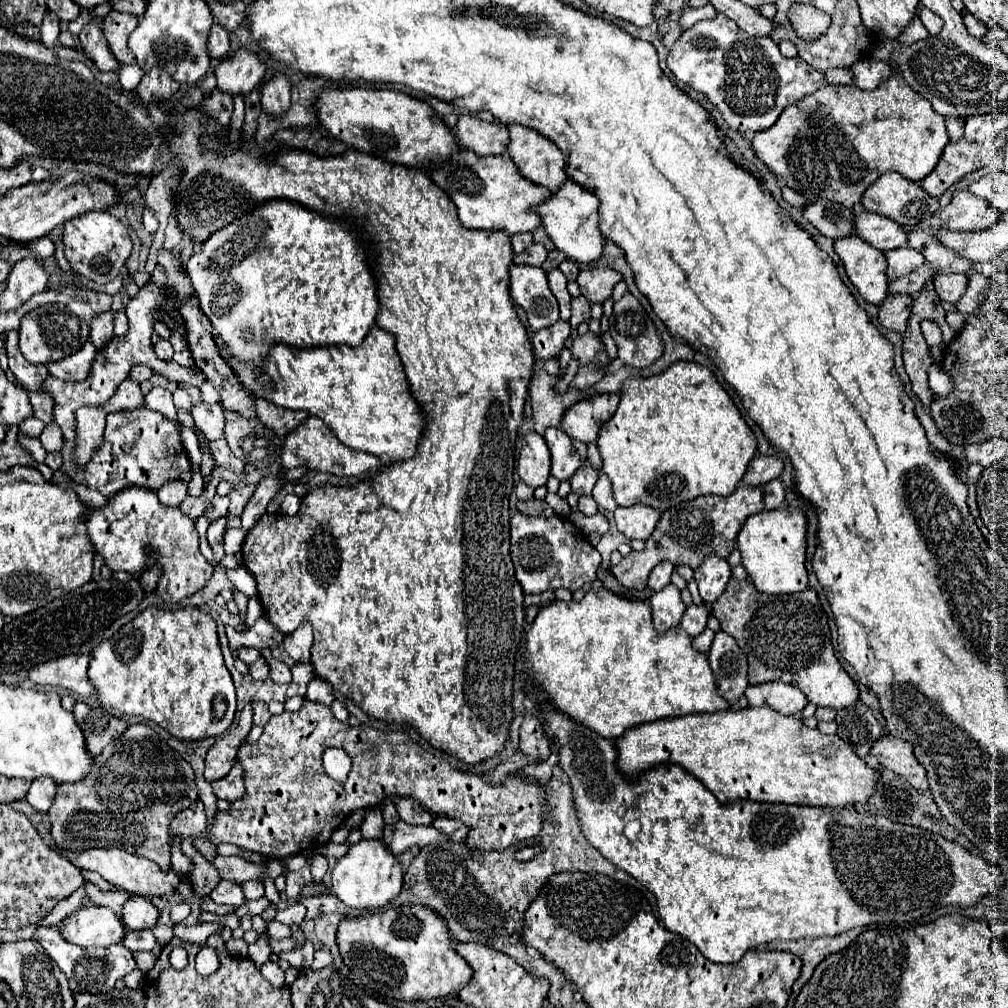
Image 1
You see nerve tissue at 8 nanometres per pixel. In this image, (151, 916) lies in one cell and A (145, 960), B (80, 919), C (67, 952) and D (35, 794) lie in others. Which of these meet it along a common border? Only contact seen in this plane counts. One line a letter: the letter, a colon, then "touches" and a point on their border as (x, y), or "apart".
A: apart
B: touches (123, 922)
C: apart
D: apart

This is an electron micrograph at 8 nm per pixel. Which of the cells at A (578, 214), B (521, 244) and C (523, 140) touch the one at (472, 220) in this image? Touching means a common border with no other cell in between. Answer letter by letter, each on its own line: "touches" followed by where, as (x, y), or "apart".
A: touches (540, 204)
B: touches (522, 232)
C: touches (528, 178)

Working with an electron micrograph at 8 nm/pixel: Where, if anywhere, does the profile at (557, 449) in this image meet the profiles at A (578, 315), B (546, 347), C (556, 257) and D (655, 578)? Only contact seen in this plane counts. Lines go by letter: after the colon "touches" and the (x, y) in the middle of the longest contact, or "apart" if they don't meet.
A: apart
B: apart
C: apart
D: apart

